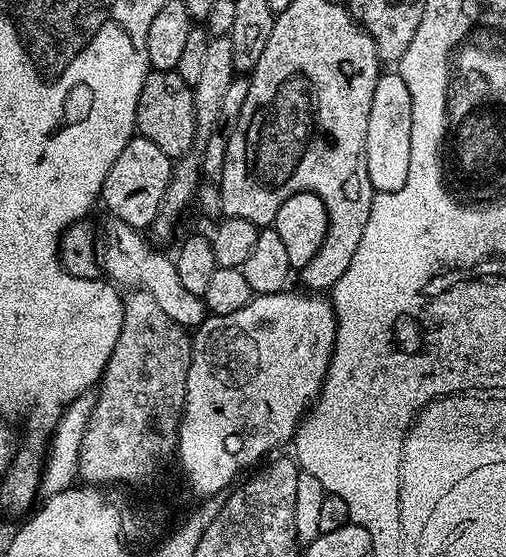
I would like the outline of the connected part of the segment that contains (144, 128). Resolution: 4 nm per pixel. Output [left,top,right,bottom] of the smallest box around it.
[135,70,197,161]

